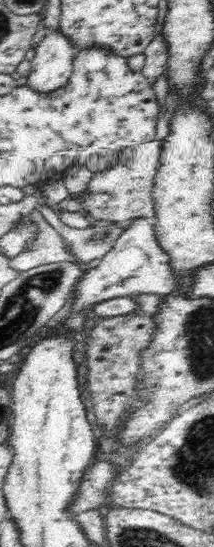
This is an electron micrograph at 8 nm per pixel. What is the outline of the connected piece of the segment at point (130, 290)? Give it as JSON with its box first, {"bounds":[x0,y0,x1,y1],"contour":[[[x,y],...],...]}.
{"bounds":[63,218,179,332],"contour":[[[131,218],[127,228],[117,236],[115,244],[107,251],[97,266],[86,271],[76,282],[75,297],[68,316],[63,322],[63,330],[77,332],[87,320],[87,314],[95,304],[115,298],[157,294],[167,296],[179,290],[179,277],[173,273],[167,251],[161,248],[152,220]]]}

